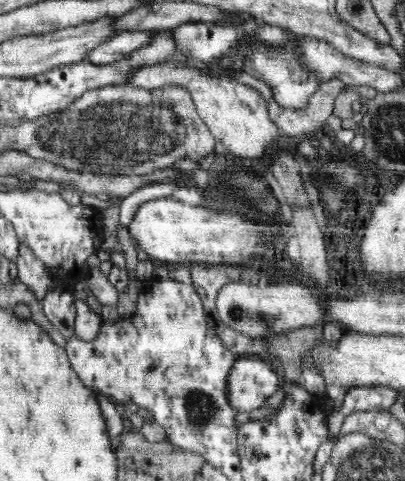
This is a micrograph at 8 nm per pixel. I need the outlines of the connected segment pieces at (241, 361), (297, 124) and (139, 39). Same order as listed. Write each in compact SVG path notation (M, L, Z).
M238 358L229 373L227 400L238 413L250 413L262 407L281 386L267 359Z
M340 79L321 82L309 104L300 111L282 108L276 101L267 100L268 117L280 128L280 133L284 133L284 137L308 135L320 130L327 132L327 119L333 114L336 98L344 87Z
M122 31L102 44L98 44L84 60L95 65L106 65L122 60L126 54L148 46L156 31Z

